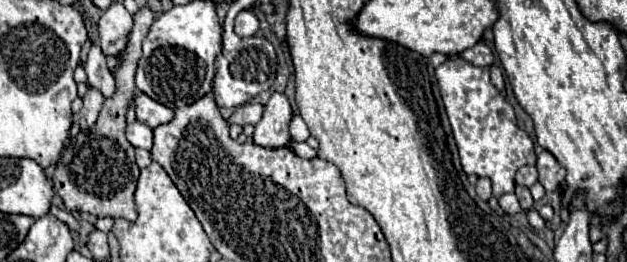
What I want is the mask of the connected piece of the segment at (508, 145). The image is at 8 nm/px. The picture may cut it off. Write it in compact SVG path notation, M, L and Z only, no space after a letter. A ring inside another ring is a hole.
M458 57L442 63L436 69L436 77L464 171L468 175L474 173L478 177L490 177L494 197L512 193L516 171L522 165L536 163L536 153L528 133L518 129L514 109L490 83L490 67L476 67Z

